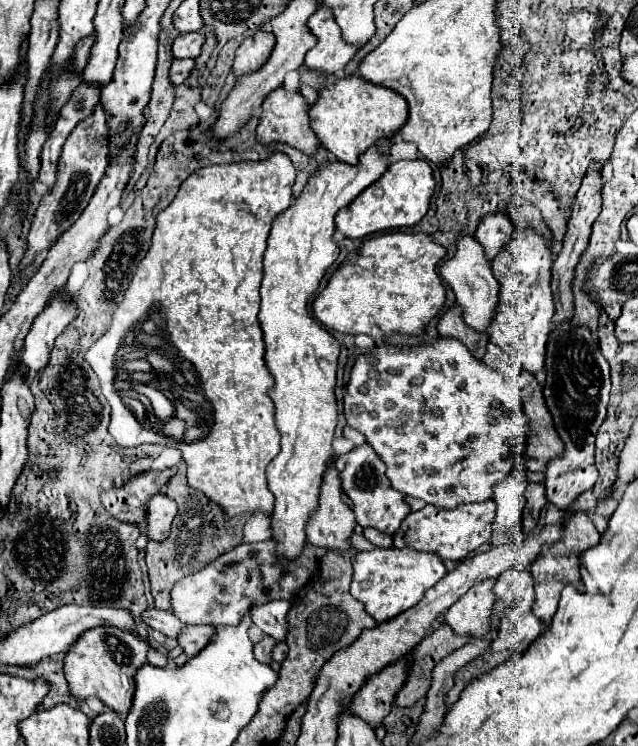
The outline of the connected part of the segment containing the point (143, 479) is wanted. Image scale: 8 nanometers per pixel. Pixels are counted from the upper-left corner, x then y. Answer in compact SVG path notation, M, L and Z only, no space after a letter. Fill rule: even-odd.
M175 468L157 472L145 472L137 478L131 478L127 484L121 488L107 490L103 498L103 506L123 522L135 522L141 524L145 522L145 506L149 504L149 498L153 494L161 492L161 486L169 482L169 476L175 474Z

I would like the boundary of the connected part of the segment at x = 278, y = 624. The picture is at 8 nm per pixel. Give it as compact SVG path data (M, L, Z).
M275 600L267 602L261 606L255 606L251 610L251 620L269 636L273 636L277 642L285 640L285 634L289 632L289 614L291 604L285 600Z

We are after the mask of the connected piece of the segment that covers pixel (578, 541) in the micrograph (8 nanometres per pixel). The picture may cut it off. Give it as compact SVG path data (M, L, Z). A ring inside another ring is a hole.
M579 512L579 514L573 514L567 522L565 522L565 528L563 528L563 538L559 540L559 544L555 544L553 548L549 550L543 550L537 558L537 562L533 562L531 566L531 574L533 574L533 580L535 580L535 604L533 604L533 614L545 624L549 626L555 610L557 610L557 602L559 602L559 594L565 586L575 586L577 590L581 590L581 574L579 574L579 556L581 552L597 546L597 540L599 540L599 532L595 530L593 522L589 520L589 516L585 512Z

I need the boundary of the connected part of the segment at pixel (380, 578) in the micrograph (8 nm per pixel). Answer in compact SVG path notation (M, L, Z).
M411 548L359 552L353 560L353 568L355 574L351 582L351 594L365 604L365 610L377 620L377 624L387 622L419 604L425 590L435 586L435 582L447 574L447 568L437 554L415 552Z

